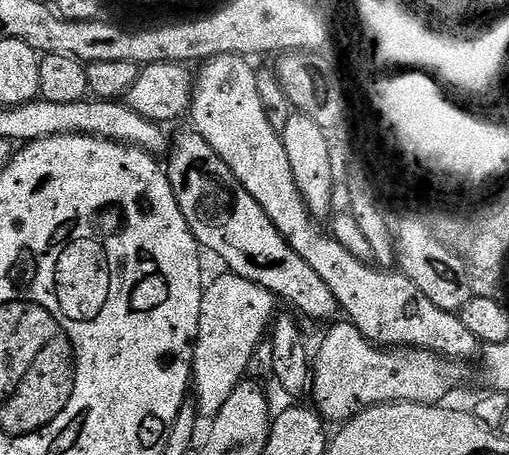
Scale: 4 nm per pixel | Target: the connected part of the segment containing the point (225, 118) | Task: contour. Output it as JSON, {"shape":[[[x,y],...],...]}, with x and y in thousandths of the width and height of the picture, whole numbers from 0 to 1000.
{"shape":[[[456,116],[399,136],[395,152],[401,154],[389,160],[381,178],[373,242],[373,259],[385,273],[379,275],[383,290],[393,292],[397,305],[413,314],[413,323],[420,323],[444,367],[460,376],[468,402],[475,402],[475,411],[483,411],[483,420],[499,429],[499,446],[507,446],[507,455],[515,455],[515,464],[530,473],[530,490],[546,499],[554,525],[562,525],[574,549],[593,560],[593,569],[601,569],[601,578],[609,578],[617,596],[625,596],[633,622],[640,622],[640,631],[656,640],[656,657],[664,657],[674,695],[690,714],[703,719],[703,727],[711,727],[719,747],[749,763],[835,767],[898,798],[912,798],[917,785],[931,782],[939,752],[931,736],[923,736],[923,727],[916,727],[916,710],[908,710],[902,692],[868,684],[868,675],[853,675],[853,666],[845,666],[845,657],[837,657],[837,648],[829,648],[829,640],[821,640],[821,631],[813,631],[813,622],[792,600],[707,576],[658,527],[650,510],[637,505],[635,512],[629,505],[631,488],[605,462],[593,420],[578,398],[578,376],[570,376],[570,347],[562,343],[556,299],[530,270],[523,235],[515,235],[515,215],[507,209],[505,154],[495,152],[495,143],[489,127],[462,125]]]}

